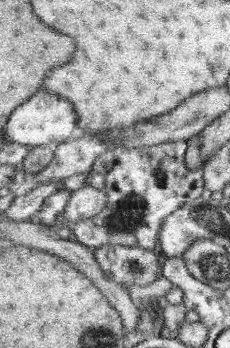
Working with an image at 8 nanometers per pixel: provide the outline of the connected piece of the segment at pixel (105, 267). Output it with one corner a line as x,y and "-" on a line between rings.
104,245
99,248
95,248
95,257
97,259
96,265
100,267
106,275
110,275
112,279
116,280
121,285
124,285
126,289
130,285
145,286
154,283
160,276
160,271
163,263
160,262
162,257
156,255
153,250
149,250
143,247
126,247
125,245

